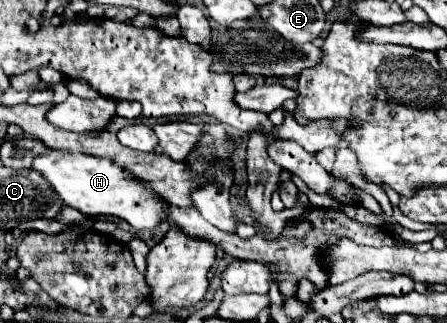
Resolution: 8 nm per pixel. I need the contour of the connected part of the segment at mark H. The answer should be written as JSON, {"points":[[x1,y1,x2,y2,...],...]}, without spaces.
{"points":[[47,150,43,156,37,156,33,160,31,170,39,172,67,206,83,212,89,218,117,216,129,222,135,232,153,230,155,226,167,220,169,204,163,202,155,192,147,190,143,184,135,182,127,172,123,172,109,160,79,152]]}

